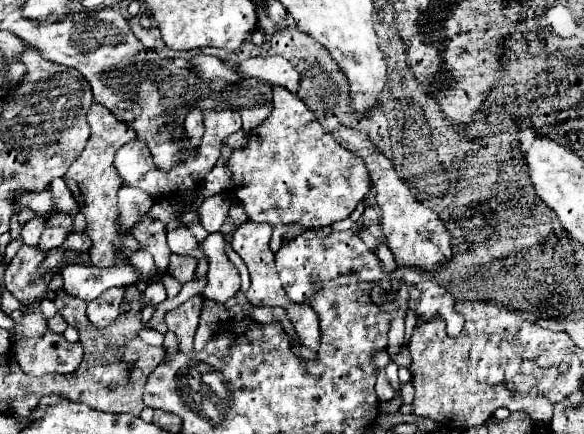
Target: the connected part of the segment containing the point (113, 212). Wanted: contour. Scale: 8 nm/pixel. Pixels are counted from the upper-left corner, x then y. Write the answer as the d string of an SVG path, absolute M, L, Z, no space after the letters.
M93 102L87 118L89 118L87 122L91 126L91 138L89 138L85 150L81 152L81 156L71 164L71 168L65 176L65 182L67 182L67 188L71 190L73 198L79 202L81 214L87 218L85 234L93 242L93 246L89 250L91 264L107 268L107 266L115 264L119 258L129 258L137 250L137 244L133 238L127 240L123 236L117 236L117 232L115 232L115 220L119 216L119 210L115 204L115 192L121 188L121 180L113 168L115 152L123 144L135 140L137 134L133 128L129 128L127 124L123 124L115 116L111 116L111 112L99 102Z

